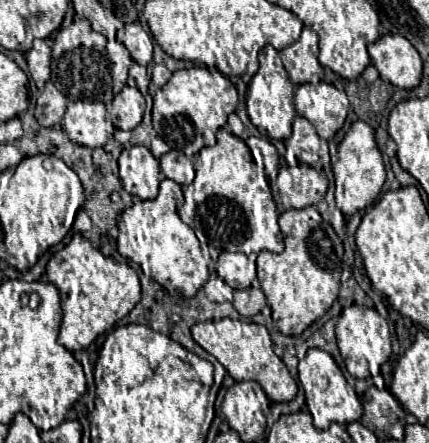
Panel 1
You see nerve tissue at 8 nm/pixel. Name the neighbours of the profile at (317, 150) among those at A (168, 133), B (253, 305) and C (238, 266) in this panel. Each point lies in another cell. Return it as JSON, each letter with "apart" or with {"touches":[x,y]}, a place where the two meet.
{"A":"apart","B":"apart","C":"apart"}

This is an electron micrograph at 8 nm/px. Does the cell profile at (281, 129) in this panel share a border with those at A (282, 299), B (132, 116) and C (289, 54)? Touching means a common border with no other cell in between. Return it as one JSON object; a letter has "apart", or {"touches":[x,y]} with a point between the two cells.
{"A":"apart","B":"apart","C":{"touches":[285,70]}}

